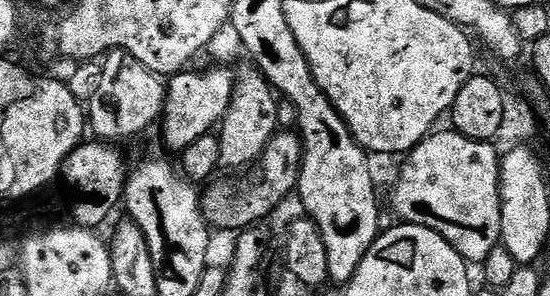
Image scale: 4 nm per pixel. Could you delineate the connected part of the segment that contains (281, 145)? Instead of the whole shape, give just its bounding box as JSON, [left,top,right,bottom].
[201,130,303,230]

